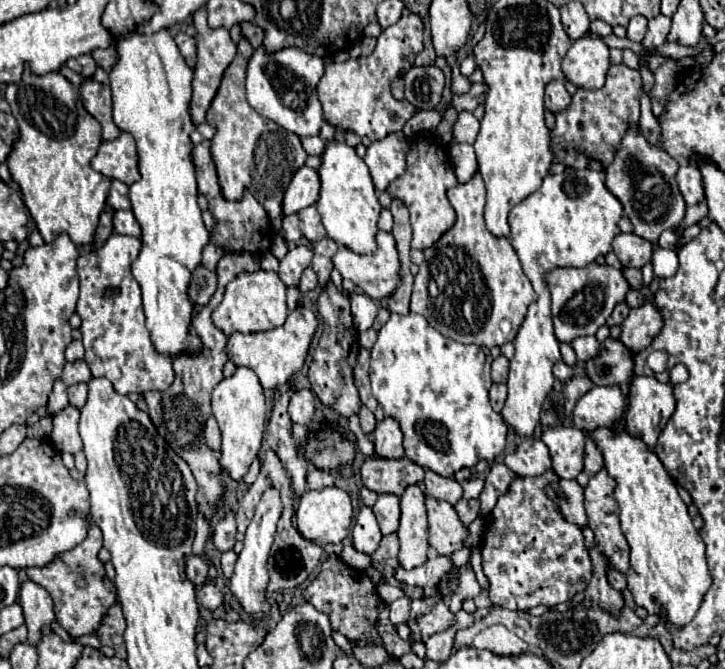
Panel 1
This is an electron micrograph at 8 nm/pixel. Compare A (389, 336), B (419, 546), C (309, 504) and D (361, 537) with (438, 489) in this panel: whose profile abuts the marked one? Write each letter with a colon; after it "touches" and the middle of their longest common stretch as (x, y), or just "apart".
A: touches (438, 473)
B: touches (424, 488)
C: apart
D: apart

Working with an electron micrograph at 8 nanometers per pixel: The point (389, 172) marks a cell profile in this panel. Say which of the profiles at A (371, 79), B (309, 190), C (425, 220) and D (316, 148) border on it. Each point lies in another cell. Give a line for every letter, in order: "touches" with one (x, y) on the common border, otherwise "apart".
A: touches (386, 135)
B: apart
C: touches (405, 166)
D: apart

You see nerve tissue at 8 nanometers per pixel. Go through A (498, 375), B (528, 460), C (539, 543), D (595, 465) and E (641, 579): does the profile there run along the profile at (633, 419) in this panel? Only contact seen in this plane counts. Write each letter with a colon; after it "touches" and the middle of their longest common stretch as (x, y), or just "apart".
A: apart
B: apart
C: apart
D: apart
E: touches (639, 437)

